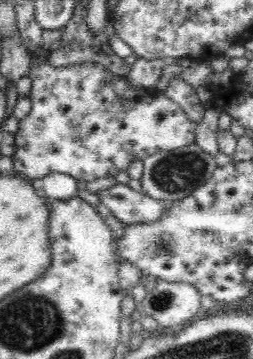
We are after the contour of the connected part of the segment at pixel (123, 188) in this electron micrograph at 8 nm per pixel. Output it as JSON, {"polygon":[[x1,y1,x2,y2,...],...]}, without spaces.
{"polygon":[[120,183,99,191,97,195,99,203,108,207,124,225,156,221,169,208,169,203,152,199,149,195]]}

